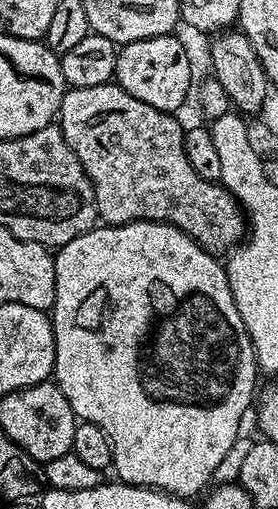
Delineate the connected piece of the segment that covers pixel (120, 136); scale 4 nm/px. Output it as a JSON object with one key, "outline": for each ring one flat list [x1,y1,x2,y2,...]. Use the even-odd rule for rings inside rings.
{"outline":[[110,81,90,87,69,87,61,102,59,126,95,189,97,218,102,224,118,227,140,219,170,223,172,227,180,227,205,251,228,253,247,234,245,212,237,204,236,197,220,182,199,177,199,173,191,169,185,152,186,128,181,127,177,118,176,114,160,111,147,105,147,101,131,97,131,93]]}

